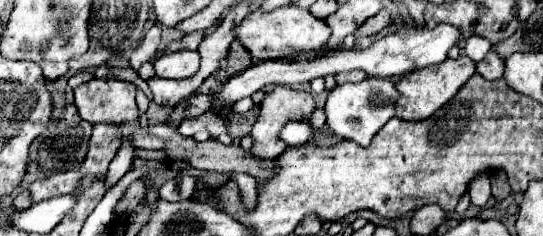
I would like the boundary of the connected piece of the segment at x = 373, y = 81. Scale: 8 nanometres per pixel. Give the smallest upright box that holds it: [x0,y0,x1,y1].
[326,78,398,146]

